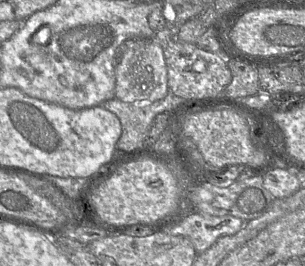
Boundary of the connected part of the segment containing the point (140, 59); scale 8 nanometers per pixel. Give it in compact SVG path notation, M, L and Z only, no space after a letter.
M155 32L152 38L137 38L126 41L129 41L128 49L117 61L116 66L115 97L124 102L156 101L164 98L169 92L167 67L163 48L155 40Z

